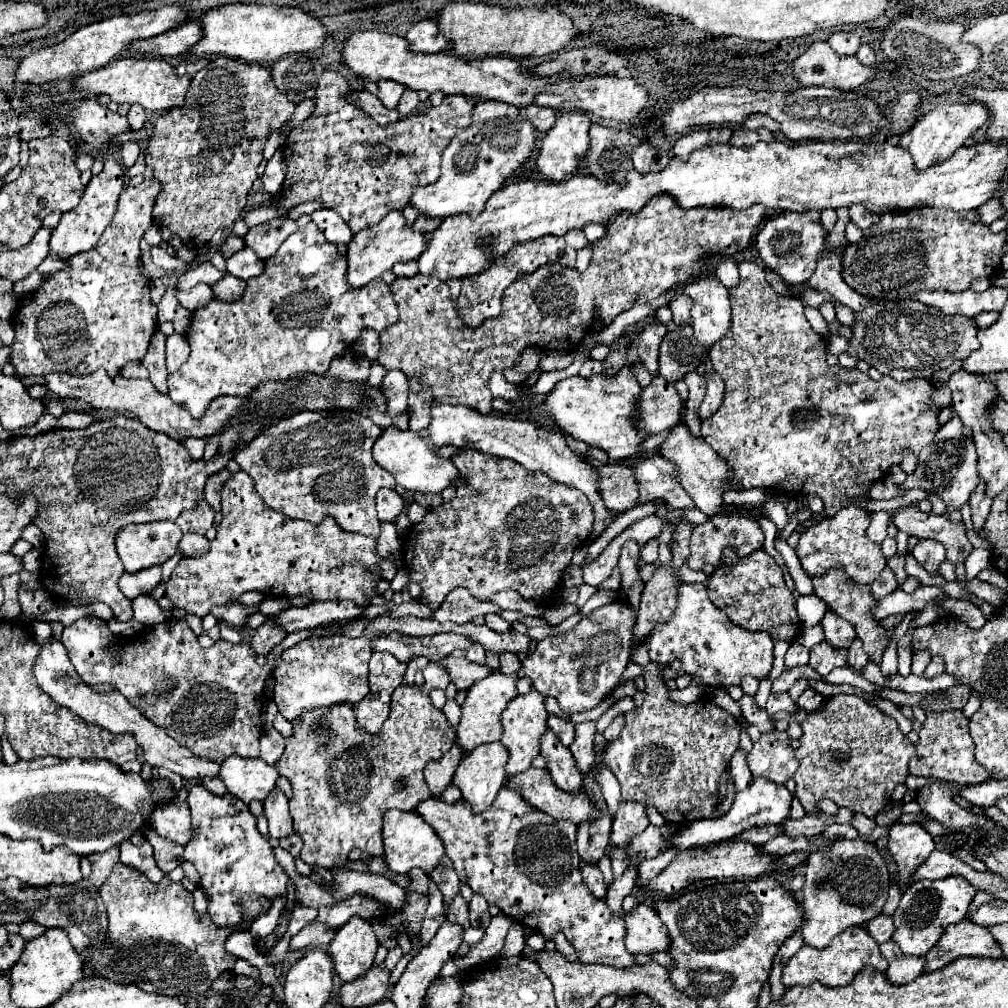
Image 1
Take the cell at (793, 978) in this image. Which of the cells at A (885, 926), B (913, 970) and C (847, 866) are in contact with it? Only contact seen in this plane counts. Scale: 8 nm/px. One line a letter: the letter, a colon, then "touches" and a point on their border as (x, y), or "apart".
A: touches (870, 935)
B: touches (883, 957)
C: touches (833, 938)

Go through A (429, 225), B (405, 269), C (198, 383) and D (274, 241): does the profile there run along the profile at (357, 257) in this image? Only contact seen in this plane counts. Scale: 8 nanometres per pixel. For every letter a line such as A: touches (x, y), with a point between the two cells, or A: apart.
A: touches (418, 231)
B: touches (403, 262)
C: touches (348, 283)
D: apart

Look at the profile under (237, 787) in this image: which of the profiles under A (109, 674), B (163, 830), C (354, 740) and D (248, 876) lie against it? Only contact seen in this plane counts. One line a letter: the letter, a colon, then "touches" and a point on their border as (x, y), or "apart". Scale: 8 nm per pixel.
A: touches (240, 756)
B: apart
C: touches (277, 770)
D: touches (238, 797)

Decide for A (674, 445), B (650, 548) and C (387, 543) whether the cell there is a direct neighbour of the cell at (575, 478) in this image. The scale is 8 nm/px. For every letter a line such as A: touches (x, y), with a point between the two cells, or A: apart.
A: apart
B: apart
C: apart

